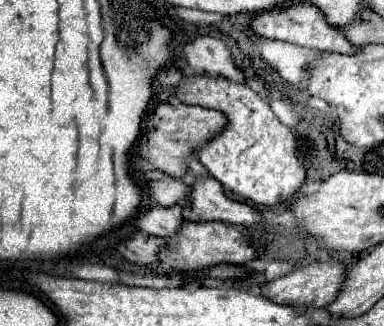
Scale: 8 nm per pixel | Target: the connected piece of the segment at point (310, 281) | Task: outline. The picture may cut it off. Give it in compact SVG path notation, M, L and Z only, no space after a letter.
M314 262L306 268L292 270L290 274L268 282L262 288L262 296L272 300L272 302L302 308L302 310L306 310L306 308L326 308L336 298L338 290L342 288L344 270L346 270L346 266L340 264L340 262Z

